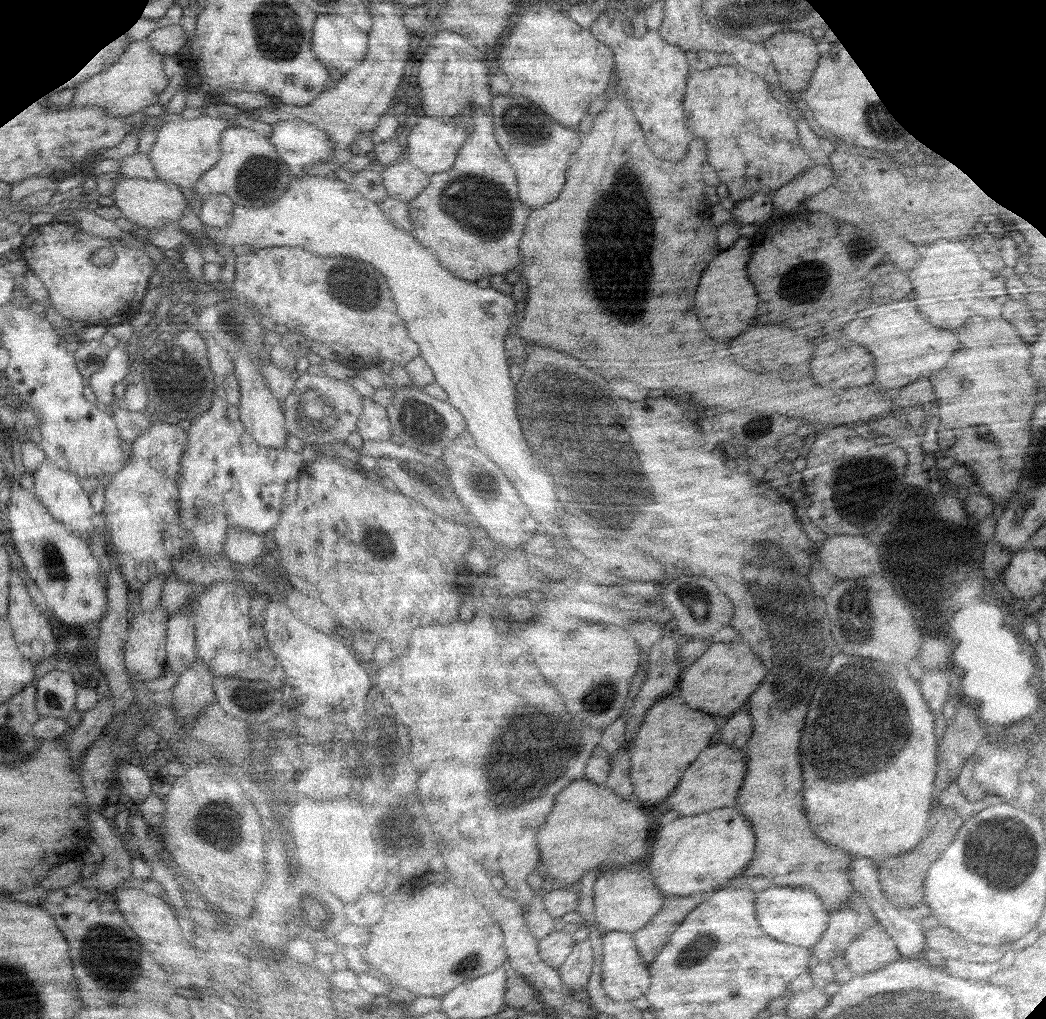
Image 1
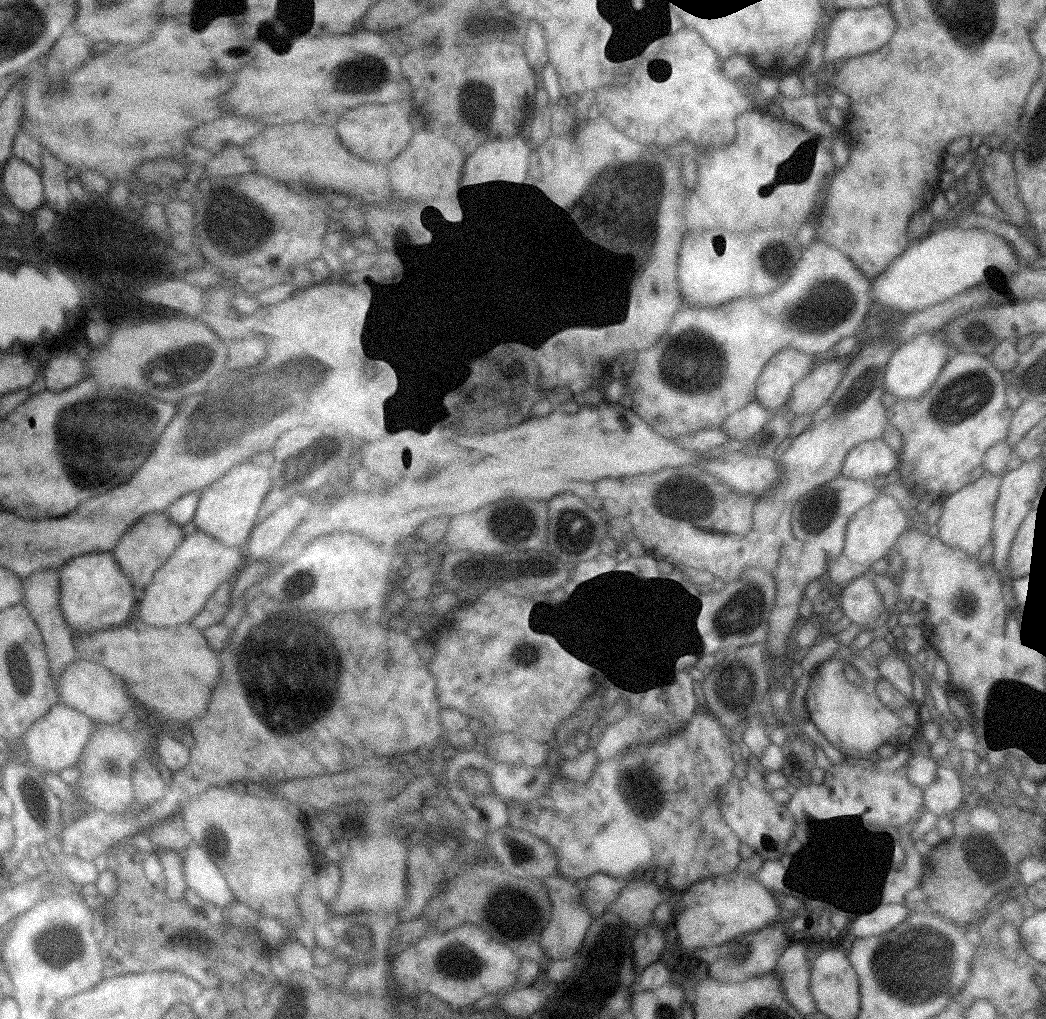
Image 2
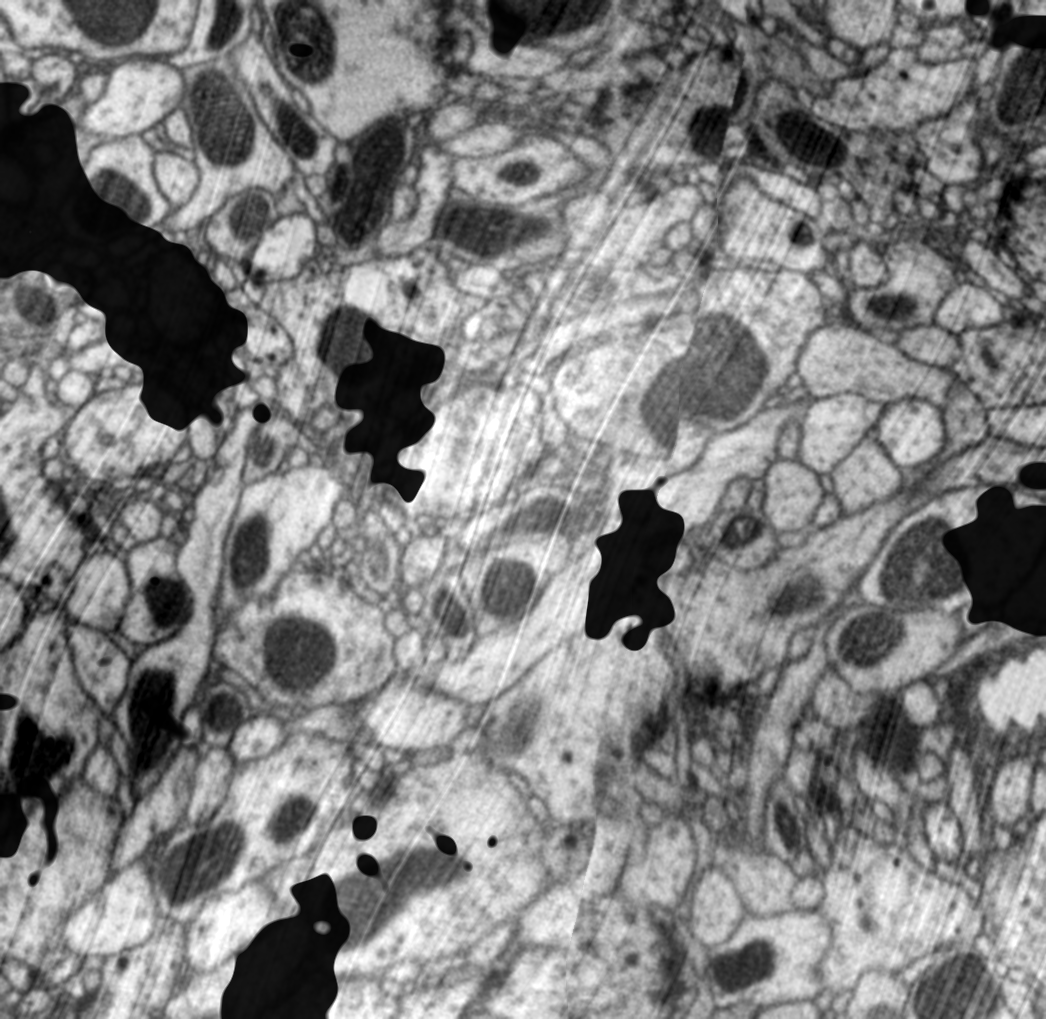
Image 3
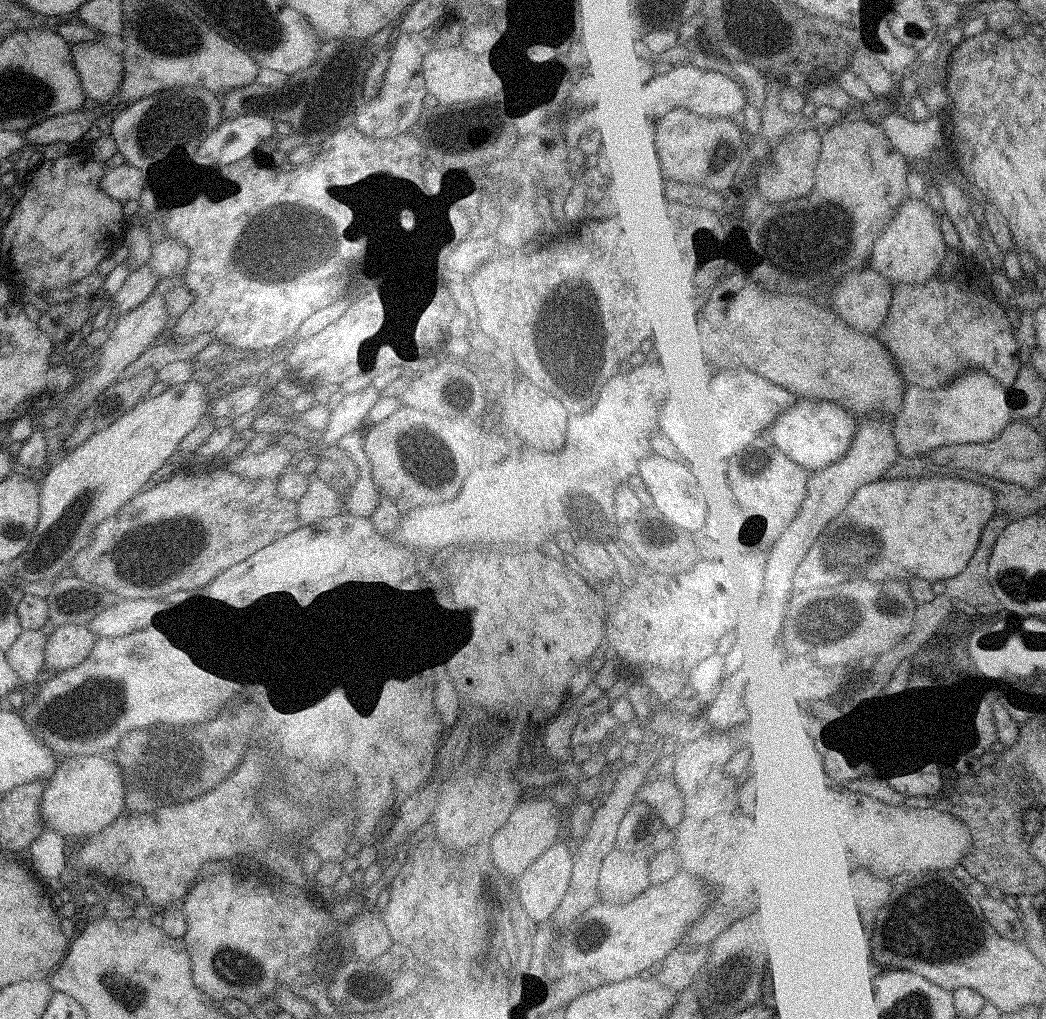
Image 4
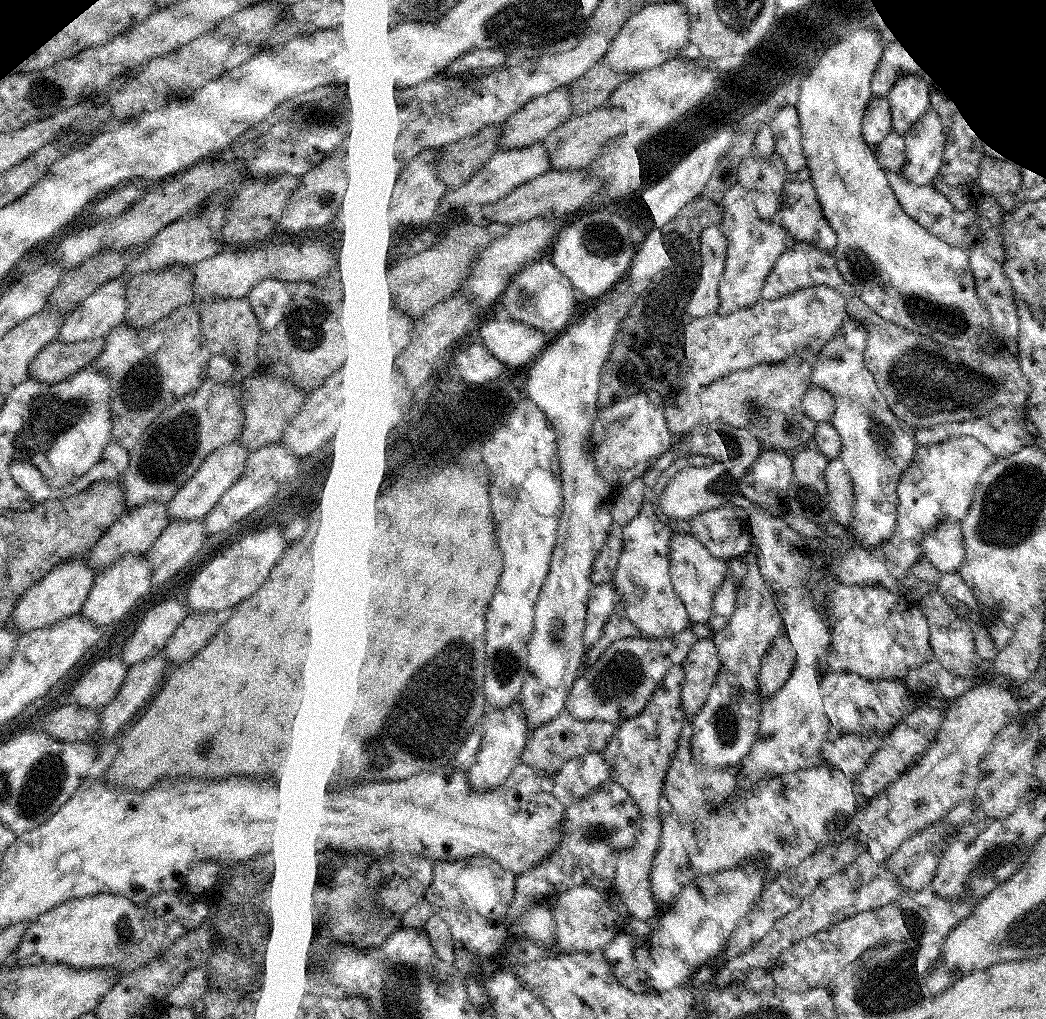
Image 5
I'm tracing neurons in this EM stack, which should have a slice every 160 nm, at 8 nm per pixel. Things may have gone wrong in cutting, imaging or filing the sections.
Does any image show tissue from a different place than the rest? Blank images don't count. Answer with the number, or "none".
5

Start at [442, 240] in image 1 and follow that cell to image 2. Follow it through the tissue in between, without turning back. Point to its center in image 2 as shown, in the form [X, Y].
[707, 368]

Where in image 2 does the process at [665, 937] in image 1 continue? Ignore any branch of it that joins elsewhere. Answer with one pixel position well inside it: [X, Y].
[40, 595]

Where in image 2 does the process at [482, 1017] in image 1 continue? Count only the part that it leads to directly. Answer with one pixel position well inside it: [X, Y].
[203, 877]

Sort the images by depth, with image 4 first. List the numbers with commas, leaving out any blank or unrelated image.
4, 3, 2, 1

